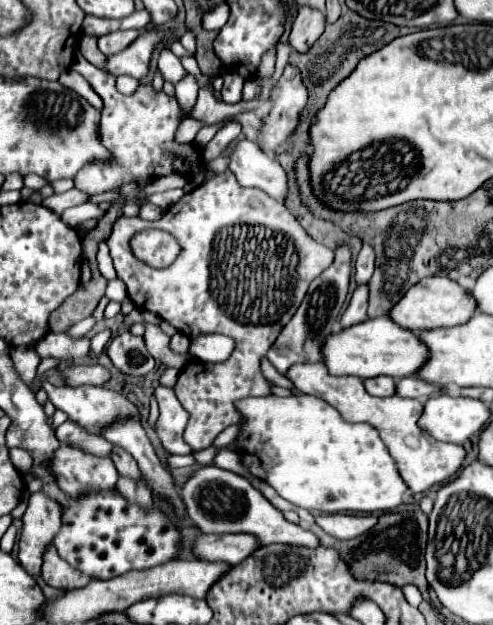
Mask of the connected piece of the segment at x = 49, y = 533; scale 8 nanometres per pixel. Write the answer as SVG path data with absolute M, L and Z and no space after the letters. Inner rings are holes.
M34 492L28 498L28 508L22 516L22 536L18 562L32 576L40 576L42 554L46 544L52 542L58 532L62 516L62 504L50 498L46 492Z

